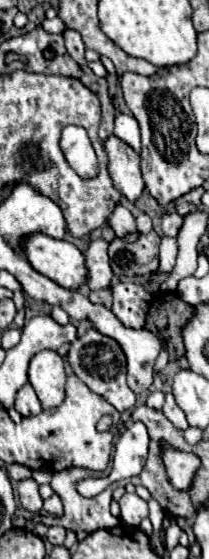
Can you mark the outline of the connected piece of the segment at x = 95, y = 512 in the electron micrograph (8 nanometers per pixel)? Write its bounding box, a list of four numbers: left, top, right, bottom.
[51,460,120,532]

